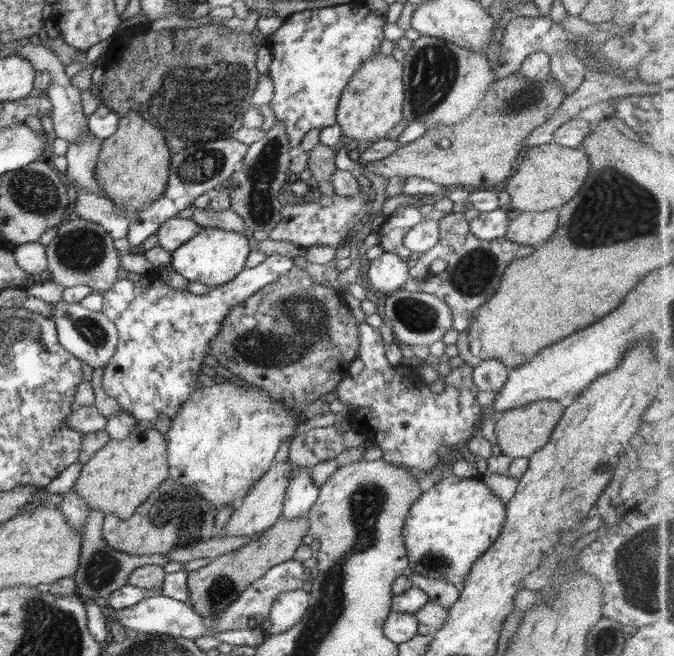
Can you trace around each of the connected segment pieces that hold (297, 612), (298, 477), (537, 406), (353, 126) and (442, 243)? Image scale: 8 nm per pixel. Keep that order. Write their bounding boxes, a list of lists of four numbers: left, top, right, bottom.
[[260,589,310,635],[282,465,319,520],[494,400,564,458],[336,51,404,147],[402,211,536,331]]

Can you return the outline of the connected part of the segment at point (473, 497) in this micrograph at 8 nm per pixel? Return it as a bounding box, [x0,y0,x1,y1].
[403,474,505,590]

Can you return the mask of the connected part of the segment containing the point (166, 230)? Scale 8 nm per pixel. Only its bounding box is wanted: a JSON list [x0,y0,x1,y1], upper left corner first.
[155,217,202,253]

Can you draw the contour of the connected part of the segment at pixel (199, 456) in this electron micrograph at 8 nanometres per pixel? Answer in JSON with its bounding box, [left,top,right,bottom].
[164,382,296,511]

